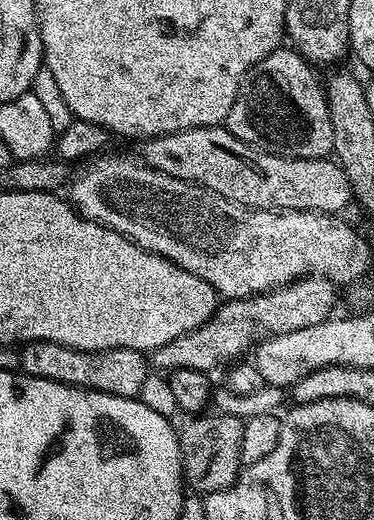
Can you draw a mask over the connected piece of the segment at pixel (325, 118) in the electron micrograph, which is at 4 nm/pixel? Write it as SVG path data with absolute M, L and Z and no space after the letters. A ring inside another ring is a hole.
M293 48L273 50L242 78L240 88L236 92L236 100L232 104L232 112L228 112L224 123L226 129L232 132L232 136L244 140L244 144L269 154L278 154L282 158L330 158L334 153L332 120L326 103L323 79L321 77L318 79L314 73L315 67L297 50Z

